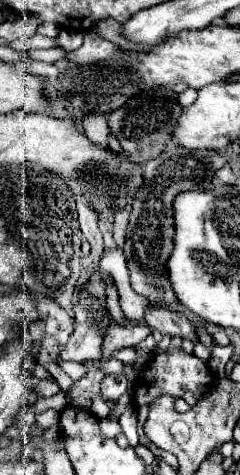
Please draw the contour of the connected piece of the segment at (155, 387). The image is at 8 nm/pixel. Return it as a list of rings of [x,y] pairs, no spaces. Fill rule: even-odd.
[[[169,346],[165,352],[153,356],[139,372],[133,388],[133,406],[137,414],[139,428],[143,428],[147,414],[149,414],[149,404],[161,396],[161,394],[171,394],[177,398],[187,398],[187,402],[197,402],[201,396],[205,396],[211,388],[215,386],[215,374],[209,370],[207,362],[199,360],[195,354],[187,354],[183,348]]]

